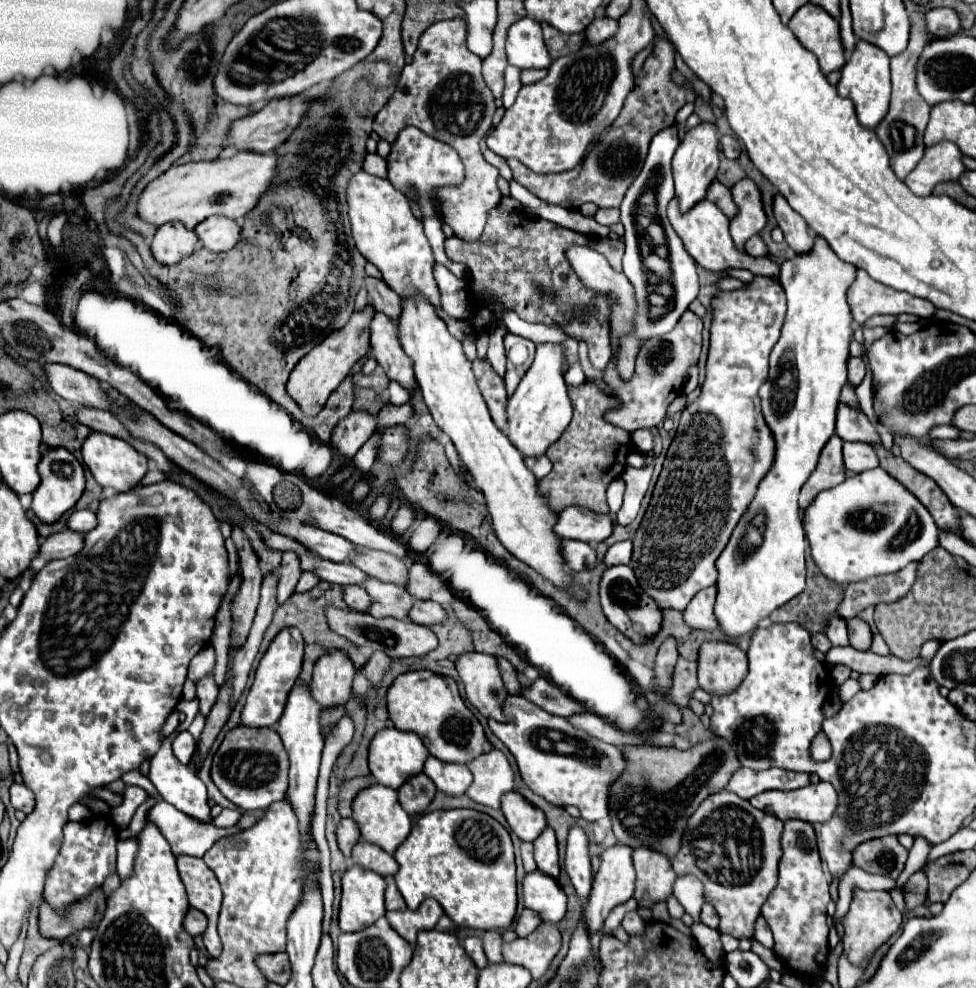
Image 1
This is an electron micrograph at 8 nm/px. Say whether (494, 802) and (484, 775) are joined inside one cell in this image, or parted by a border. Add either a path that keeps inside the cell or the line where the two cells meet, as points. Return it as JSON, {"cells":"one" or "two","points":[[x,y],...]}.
{"cells":"one","points":[[488,789]]}

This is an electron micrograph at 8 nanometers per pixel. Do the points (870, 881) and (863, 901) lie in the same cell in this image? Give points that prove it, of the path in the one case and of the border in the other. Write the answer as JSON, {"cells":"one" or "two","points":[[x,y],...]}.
{"cells":"two","points":[[841,921],[848,913],[848,910],[850,910],[853,888],[862,888],[867,892],[882,890],[889,892]]}

